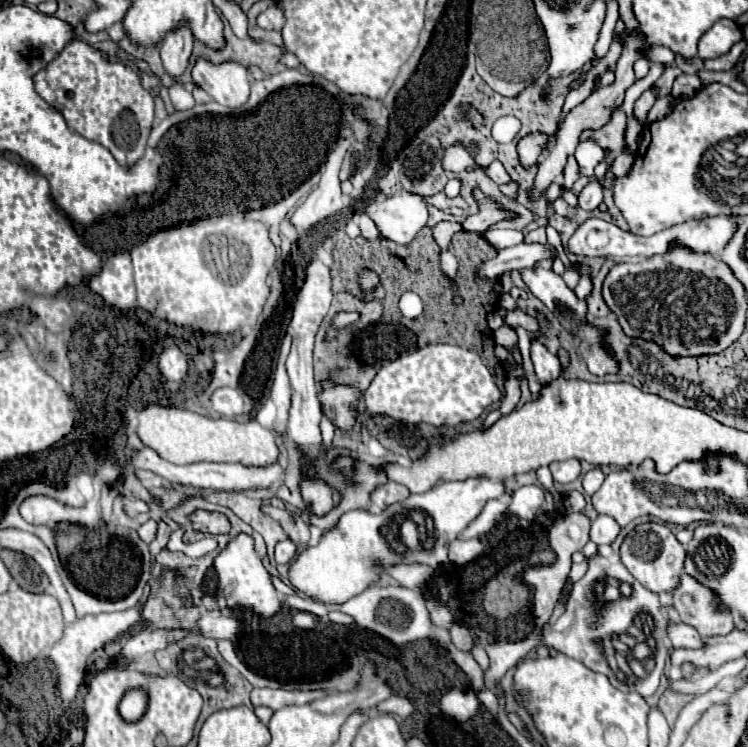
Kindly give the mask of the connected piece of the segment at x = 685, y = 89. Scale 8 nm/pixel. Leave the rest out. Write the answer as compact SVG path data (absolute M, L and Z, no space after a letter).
M680 74L676 80L674 80L674 86L672 86L672 96L674 98L686 98L686 96L694 96L698 90L702 88L700 84L700 78L698 76L686 76L686 74Z

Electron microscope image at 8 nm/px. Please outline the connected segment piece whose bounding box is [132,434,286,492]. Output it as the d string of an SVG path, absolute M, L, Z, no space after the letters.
M278 434L278 444L280 444L280 458L274 464L268 466L244 466L244 464L210 464L210 462L198 462L198 464L186 464L186 466L176 466L166 460L162 460L154 450L142 448L140 454L134 458L136 468L150 470L166 480L170 480L172 486L194 486L194 488L212 488L212 490L268 490L274 482L278 482L284 476L284 458L286 458L286 446L282 444L282 436Z

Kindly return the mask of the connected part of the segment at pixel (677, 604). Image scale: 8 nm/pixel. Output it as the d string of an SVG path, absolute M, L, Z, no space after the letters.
M682 574L680 586L674 590L674 608L684 624L694 626L702 636L724 636L732 632L732 614L716 612L718 600L702 588L692 576Z

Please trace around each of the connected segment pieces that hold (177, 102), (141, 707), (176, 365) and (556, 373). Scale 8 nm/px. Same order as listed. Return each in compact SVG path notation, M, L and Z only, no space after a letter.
M180 84L174 86L174 88L170 88L170 98L174 102L174 108L178 108L178 110L184 110L184 108L192 108L194 106L192 94L186 92Z
M128 690L120 702L120 716L128 722L138 720L146 710L146 694L142 690Z
M176 346L166 348L166 350L160 354L160 372L162 372L168 380L180 382L180 380L186 376L186 370L188 370L186 356L184 356Z
M532 342L530 346L532 350L532 362L534 362L534 370L536 370L536 376L540 380L542 386L558 380L562 376L562 366L560 366L560 360L558 356L550 354L542 342Z

